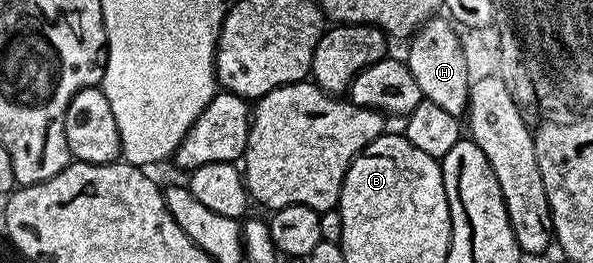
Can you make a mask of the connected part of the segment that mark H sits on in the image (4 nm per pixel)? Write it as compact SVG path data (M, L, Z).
M434 17L421 26L408 40L409 56L407 62L411 77L415 77L421 90L422 99L439 105L447 113L458 117L464 116L469 109L469 88L471 78L468 73L466 58L463 57L463 45L460 34L448 18Z

